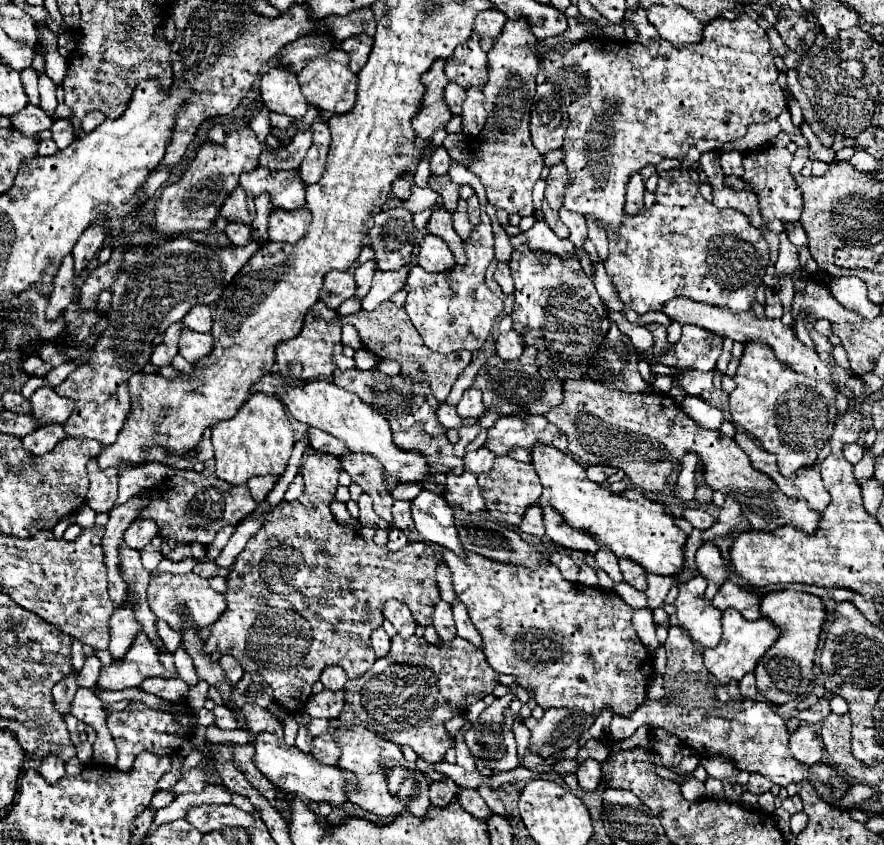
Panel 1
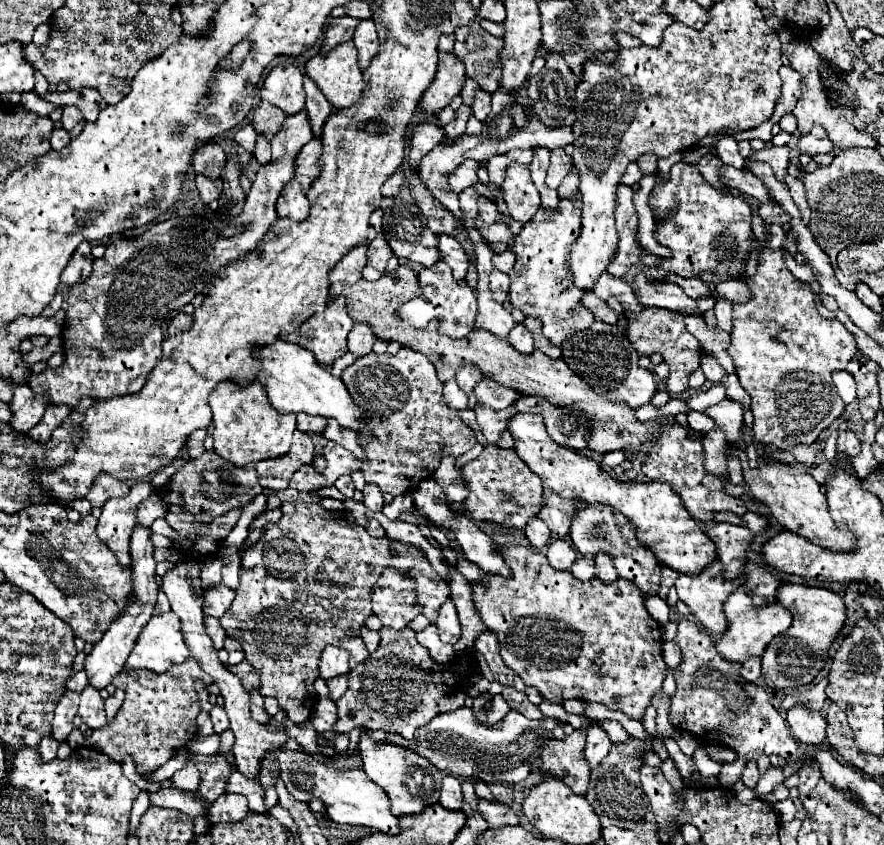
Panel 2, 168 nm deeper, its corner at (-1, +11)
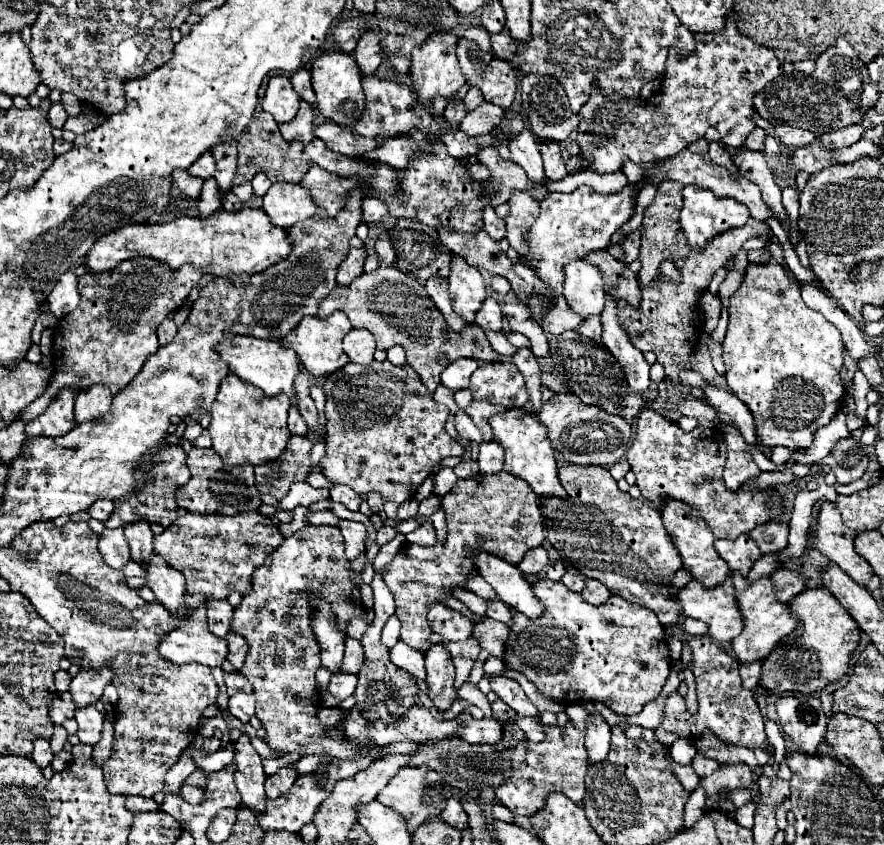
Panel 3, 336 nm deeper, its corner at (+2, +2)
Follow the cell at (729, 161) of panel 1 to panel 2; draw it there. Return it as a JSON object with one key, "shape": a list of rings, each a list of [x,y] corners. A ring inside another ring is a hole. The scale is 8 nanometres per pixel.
{"shape":[[[723,137],[717,147],[715,153],[719,155],[719,159],[727,165],[733,165],[735,169],[743,169],[745,167],[745,159],[741,157],[739,149],[737,149],[737,141],[733,137]]]}

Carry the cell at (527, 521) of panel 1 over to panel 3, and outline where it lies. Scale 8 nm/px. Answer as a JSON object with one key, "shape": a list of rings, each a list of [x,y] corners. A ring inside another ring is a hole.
{"shape":[[[542,546],[538,548],[532,548],[526,552],[524,560],[518,564],[518,570],[524,574],[524,576],[532,576],[532,574],[540,574],[548,564],[548,556],[546,556],[546,550]]]}

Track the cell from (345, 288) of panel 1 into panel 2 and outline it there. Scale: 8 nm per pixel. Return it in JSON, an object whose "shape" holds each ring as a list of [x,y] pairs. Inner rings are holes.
{"shape":[[[359,245],[351,249],[329,273],[331,283],[355,283],[361,279],[361,271],[365,267],[365,251],[367,245]]]}

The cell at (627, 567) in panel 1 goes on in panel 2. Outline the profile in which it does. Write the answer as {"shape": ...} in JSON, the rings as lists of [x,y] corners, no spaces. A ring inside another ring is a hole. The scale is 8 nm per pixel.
{"shape":[[[583,507],[579,513],[575,513],[573,523],[571,523],[571,541],[577,547],[577,551],[587,557],[593,559],[599,551],[605,551],[613,557],[617,575],[621,579],[629,579],[633,581],[643,593],[657,593],[659,591],[659,583],[661,583],[661,565],[655,559],[655,555],[651,555],[649,549],[645,549],[643,545],[639,545],[637,537],[635,537],[635,527],[631,521],[627,521],[623,515],[607,509],[607,507]]]}

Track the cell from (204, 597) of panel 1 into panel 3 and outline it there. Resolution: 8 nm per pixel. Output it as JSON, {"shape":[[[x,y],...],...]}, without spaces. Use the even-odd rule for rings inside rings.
{"shape":[[[210,600],[206,610],[208,610],[208,630],[214,636],[224,638],[230,630],[234,608],[228,604],[228,600]]]}

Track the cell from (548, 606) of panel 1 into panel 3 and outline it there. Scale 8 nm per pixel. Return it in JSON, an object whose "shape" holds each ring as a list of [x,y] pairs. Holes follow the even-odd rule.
{"shape":[[[548,578],[532,584],[536,596],[546,606],[544,616],[530,620],[520,612],[514,612],[514,626],[510,628],[510,638],[506,640],[506,666],[522,672],[536,688],[556,700],[556,702],[602,702],[618,714],[640,714],[644,704],[654,700],[670,674],[670,650],[666,642],[664,628],[660,626],[656,614],[642,606],[626,602],[622,596],[612,594],[602,606],[592,606],[562,582],[552,582]]]}

